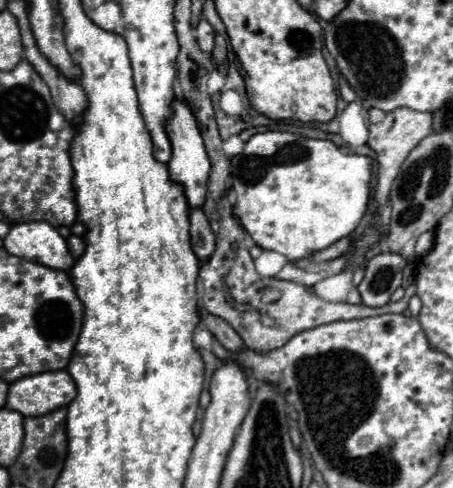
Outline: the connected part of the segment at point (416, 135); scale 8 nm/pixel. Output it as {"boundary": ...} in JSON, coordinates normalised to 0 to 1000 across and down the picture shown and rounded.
{"boundary":[[[817,223],[817,285],[812,297],[821,301],[821,309],[830,314],[834,326],[834,359],[830,359],[830,391],[826,391],[826,412],[834,424],[848,424],[857,416],[857,395],[861,395],[861,379],[874,367],[883,338],[892,334],[892,326],[901,322],[901,314],[909,309],[909,301],[918,301],[940,277],[954,273],[954,232],[927,232],[927,227],[909,227],[909,223],[874,223],[865,232],[848,232],[839,223]]]}

